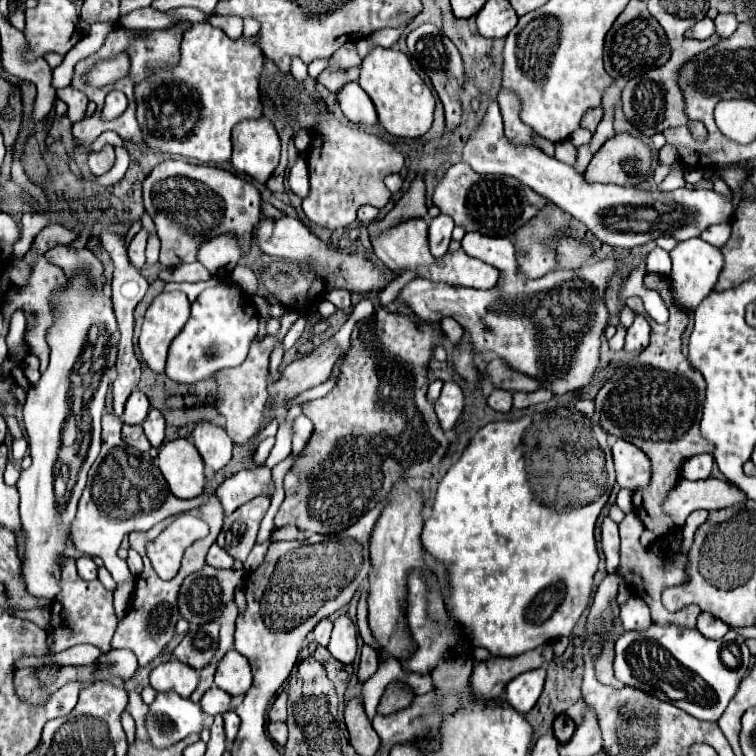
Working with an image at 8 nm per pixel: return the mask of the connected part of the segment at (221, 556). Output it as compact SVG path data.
M213 544L207 552L207 564L213 566L213 568L233 568L233 562L235 560L217 544Z

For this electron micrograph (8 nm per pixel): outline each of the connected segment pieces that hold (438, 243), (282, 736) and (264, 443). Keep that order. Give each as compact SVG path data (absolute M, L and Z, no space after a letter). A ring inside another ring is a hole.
M439 214L437 218L431 220L431 224L429 224L429 246L431 246L433 256L443 256L449 250L453 228L455 228L455 224L453 224L451 216Z
M269 722L267 726L269 730L269 736L277 742L277 744L285 744L287 742L287 724L285 722Z
M273 436L261 440L261 444L259 444L257 450L255 450L255 462L257 462L257 464L263 464L263 462L267 460L267 456L269 456L273 444L275 444L275 438L273 438Z

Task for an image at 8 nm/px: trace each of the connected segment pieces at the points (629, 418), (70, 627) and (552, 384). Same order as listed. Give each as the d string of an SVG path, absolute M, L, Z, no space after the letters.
M645 274L645 288L659 292L659 296L669 308L669 320L665 324L657 324L645 312L643 302L637 296L625 300L625 304L635 314L649 318L651 344L639 356L617 368L617 372L599 390L595 398L595 408L601 410L601 426L609 434L635 444L649 456L653 466L651 486L635 492L632 497L634 512L641 518L647 530L663 536L675 530L673 518L663 510L663 502L681 478L681 464L691 456L709 452L711 446L707 446L699 434L701 408L705 404L705 378L681 354L681 334L687 326L689 316L685 310L673 304L667 276Z
M65 558L65 562L61 564L61 592L57 596L57 602L53 602L51 606L51 624L47 630L51 640L51 654L83 642L93 644L103 652L109 652L115 628L117 628L117 618L113 612L113 594L105 590L105 586L99 580L87 582L79 578L75 560Z
M467 232L461 240L461 248L469 256L499 268L505 276L503 284L493 290L459 290L461 294L453 296L453 288L443 288L443 284L415 278L399 292L399 298L417 314L417 318L425 322L439 322L445 316L455 318L465 330L471 332L473 348L477 352L495 352L511 368L537 378L545 384L543 388L549 388L555 394L567 394L571 390L587 386L599 364L599 336L605 330L609 318L607 308L603 304L603 292L607 280L617 270L617 260L589 262L575 270L557 270L539 280L525 280L519 274L515 248L509 238L489 238L481 236L479 232Z

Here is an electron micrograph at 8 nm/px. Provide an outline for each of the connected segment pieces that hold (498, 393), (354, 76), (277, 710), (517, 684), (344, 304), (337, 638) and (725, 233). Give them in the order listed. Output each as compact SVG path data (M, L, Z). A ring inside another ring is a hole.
M493 390L491 396L487 398L487 404L489 404L493 410L509 412L511 406L513 406L513 394L507 392L507 390Z
M349 68L349 70L323 70L317 78L319 84L323 84L331 92L339 92L339 88L345 82L359 80L359 68Z
M281 692L269 710L269 720L285 720L285 718L287 718L287 692Z
M535 668L533 672L525 672L517 676L513 682L509 682L503 698L519 714L527 714L535 706L543 690L543 682L545 682L545 668Z
M331 290L325 294L325 300L333 302L339 308L349 308L351 306L351 294L347 290Z
M339 616L335 620L335 628L331 634L331 642L327 646L333 658L343 664L351 664L357 654L357 628L349 620L349 616Z
M724 222L723 224L709 226L705 232L701 232L701 240L709 242L709 244L713 244L713 246L717 246L717 248L721 248L723 244L727 243L730 235L731 225L728 222Z

